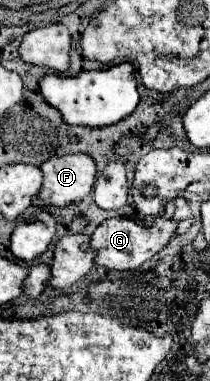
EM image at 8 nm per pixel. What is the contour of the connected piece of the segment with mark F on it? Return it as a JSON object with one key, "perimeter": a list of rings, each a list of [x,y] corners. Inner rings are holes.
{"perimeter":[[[89,154],[55,156],[41,164],[43,186],[35,196],[37,206],[67,206],[83,200],[95,182],[95,162]]]}

